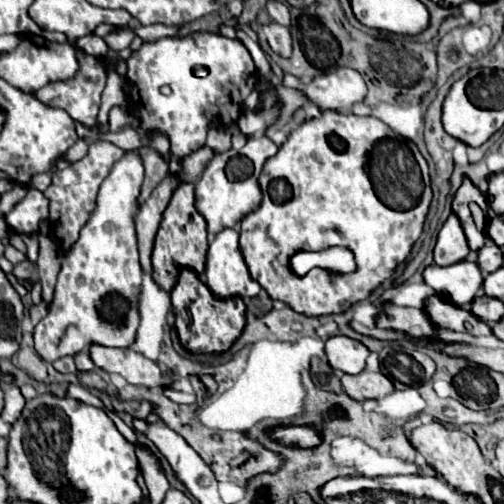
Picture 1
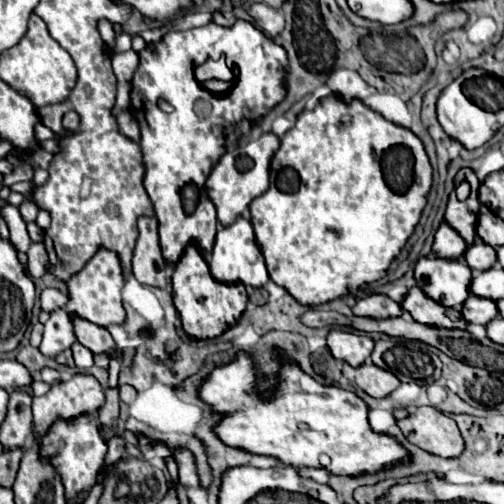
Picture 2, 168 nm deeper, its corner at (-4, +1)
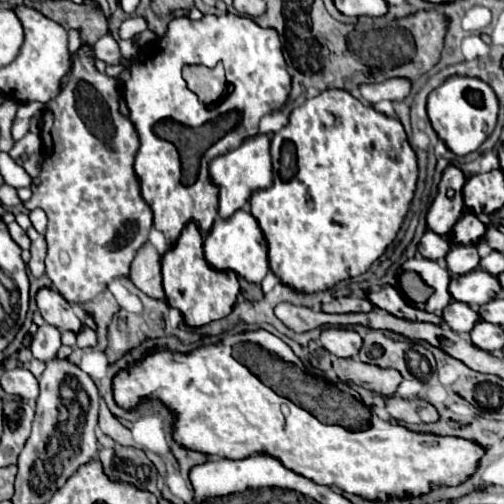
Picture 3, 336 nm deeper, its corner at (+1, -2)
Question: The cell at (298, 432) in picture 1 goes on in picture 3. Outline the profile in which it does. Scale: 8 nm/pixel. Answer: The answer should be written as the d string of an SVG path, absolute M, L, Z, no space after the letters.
M269 331L233 333L219 345L199 347L185 355L153 351L129 371L115 375L115 401L125 409L135 407L145 397L163 401L177 413L175 439L187 449L227 459L247 459L265 453L319 485L337 485L341 491L365 499L387 499L401 493L421 495L439 485L459 485L475 473L483 449L467 439L421 435L383 419L369 421L369 427L361 431L315 421L309 417L309 411L277 395L255 373L247 373L247 365L233 357L233 347L239 343L255 343L304 370L289 345Z

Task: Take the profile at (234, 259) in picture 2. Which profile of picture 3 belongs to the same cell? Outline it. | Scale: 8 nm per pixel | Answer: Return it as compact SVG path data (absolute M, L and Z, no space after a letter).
M237 211L229 219L217 219L213 223L213 229L205 237L205 259L207 263L217 271L235 271L239 277L243 277L249 283L261 283L263 277L269 271L267 263L267 241L251 213Z

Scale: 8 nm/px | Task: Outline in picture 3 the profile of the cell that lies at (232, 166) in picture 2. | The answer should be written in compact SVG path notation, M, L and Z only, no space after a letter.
M255 135L251 139L245 139L241 147L211 161L209 175L211 175L211 181L219 187L219 217L221 219L229 219L237 209L241 209L249 201L253 191L271 187L273 173L271 173L269 145L271 145L271 139L267 135Z

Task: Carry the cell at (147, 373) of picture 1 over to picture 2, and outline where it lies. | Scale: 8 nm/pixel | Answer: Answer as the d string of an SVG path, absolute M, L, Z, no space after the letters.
M78 316L72 318L72 324L74 324L74 334L82 346L90 348L94 354L106 352L108 356L116 356L116 344L106 328L98 326L90 320L78 318Z

